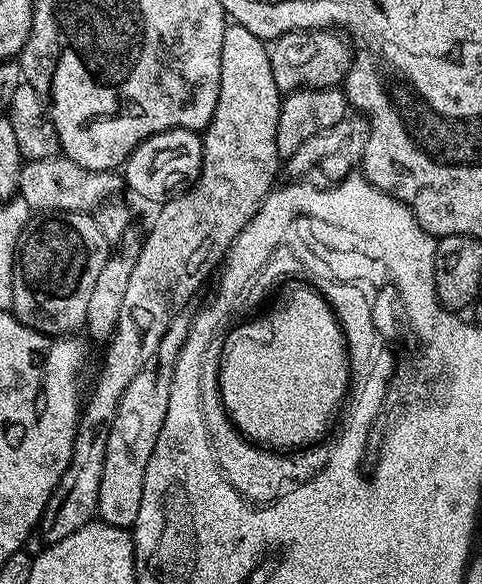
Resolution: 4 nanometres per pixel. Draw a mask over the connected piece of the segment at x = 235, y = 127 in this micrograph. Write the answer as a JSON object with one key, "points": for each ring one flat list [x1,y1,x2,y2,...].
{"points":[[231,22,231,32,225,32,225,38,221,38,221,90,217,98,217,110,213,110,213,118,211,123,207,125,205,131,202,133,201,139,203,141,203,170,199,173,199,179,195,181,195,185,188,188,186,192,176,196,173,200,168,200,166,204,158,209,159,217,151,224,151,233,143,240,143,245,137,248,137,255,135,257,135,265,133,266,133,274,129,274,129,287,125,289,125,298,121,302,121,318,119,319,119,327,114,336,111,337,109,343,106,345,107,357,103,360,103,365,99,368,99,377,95,380,95,389,91,392,91,397,87,400,87,405,81,408,75,422,75,441,73,442,73,450,71,457,68,460,67,469,57,482,57,486,51,491,51,497,47,503,47,508,41,515,41,524,43,522,43,536,44,541,54,542,65,538,69,534,76,532,81,526,90,521,97,512,99,507,99,491,101,490,101,470,105,462,105,446,109,442,109,430,113,426,113,418,117,418,117,406,121,402,121,394,125,394,125,386,129,386,129,382,133,382,133,378,137,378,137,374,141,374,141,370,150,360,154,360,155,351,157,350,157,342,161,342,161,334,165,334,165,330,171,328,171,323,175,316,180,315,184,311,183,307,190,302,195,296,195,291,203,284,203,279,210,274,215,268,215,263,222,261,224,257,231,251,231,244,241,234,241,230,245,230,245,226,253,218,253,214,257,214,259,207,263,205,264,198,273,191,275,182,275,171,280,171,281,157,277,154,277,118,279,117,279,105,281,103,281,93,278,86,273,82,273,70,271,69,271,53,268,45,257,34,252,34,250,30,245,30,245,26]]}

